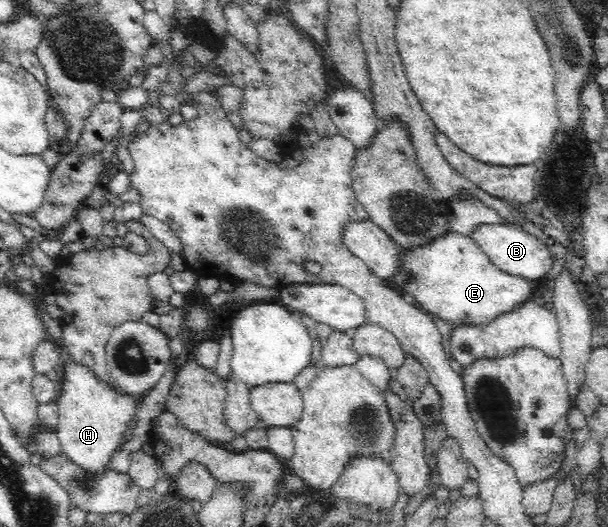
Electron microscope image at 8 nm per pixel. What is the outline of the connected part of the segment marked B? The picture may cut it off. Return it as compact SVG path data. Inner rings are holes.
M491 224L477 226L470 235L476 241L481 251L484 251L492 263L504 273L515 275L538 283L547 275L552 275L553 255L551 249L545 245L546 242L533 237L527 231L513 224Z

